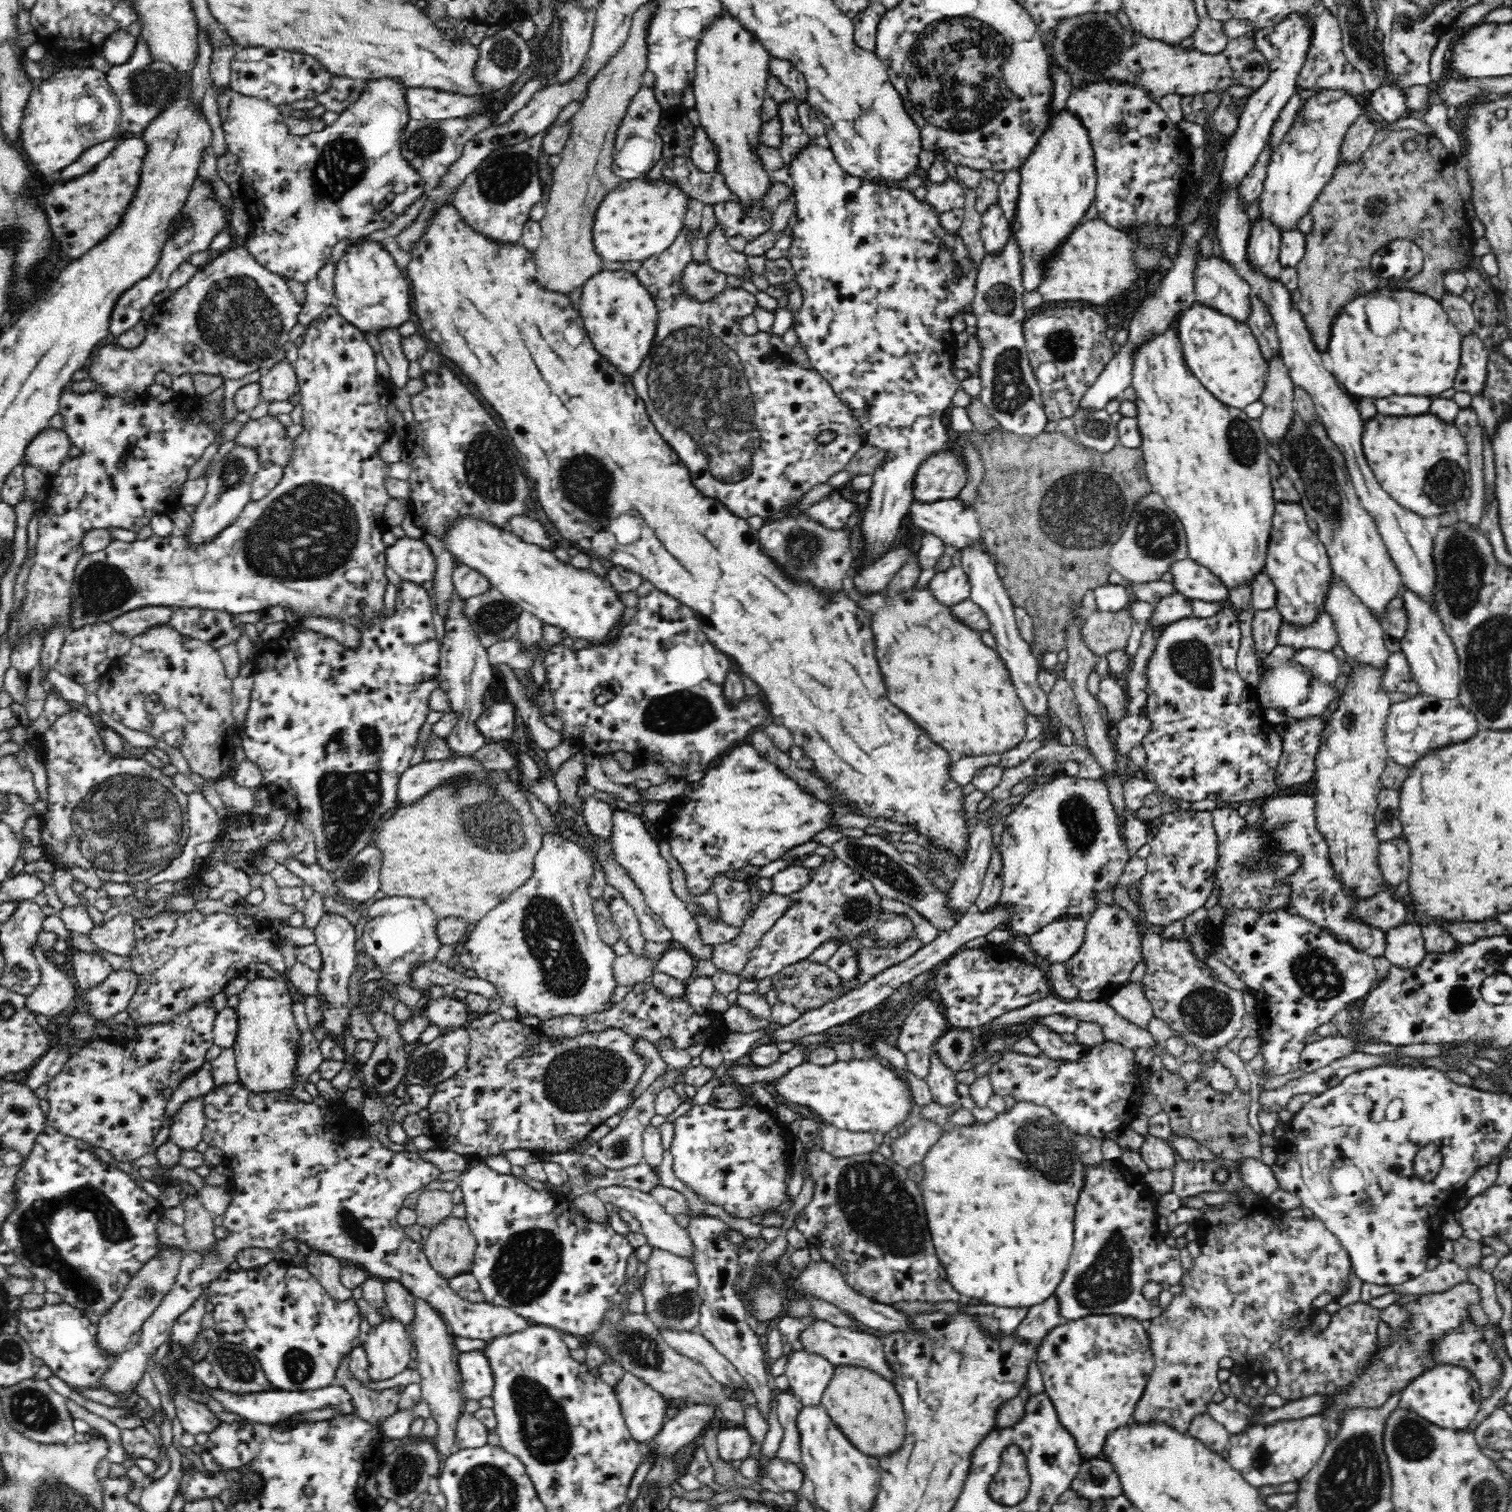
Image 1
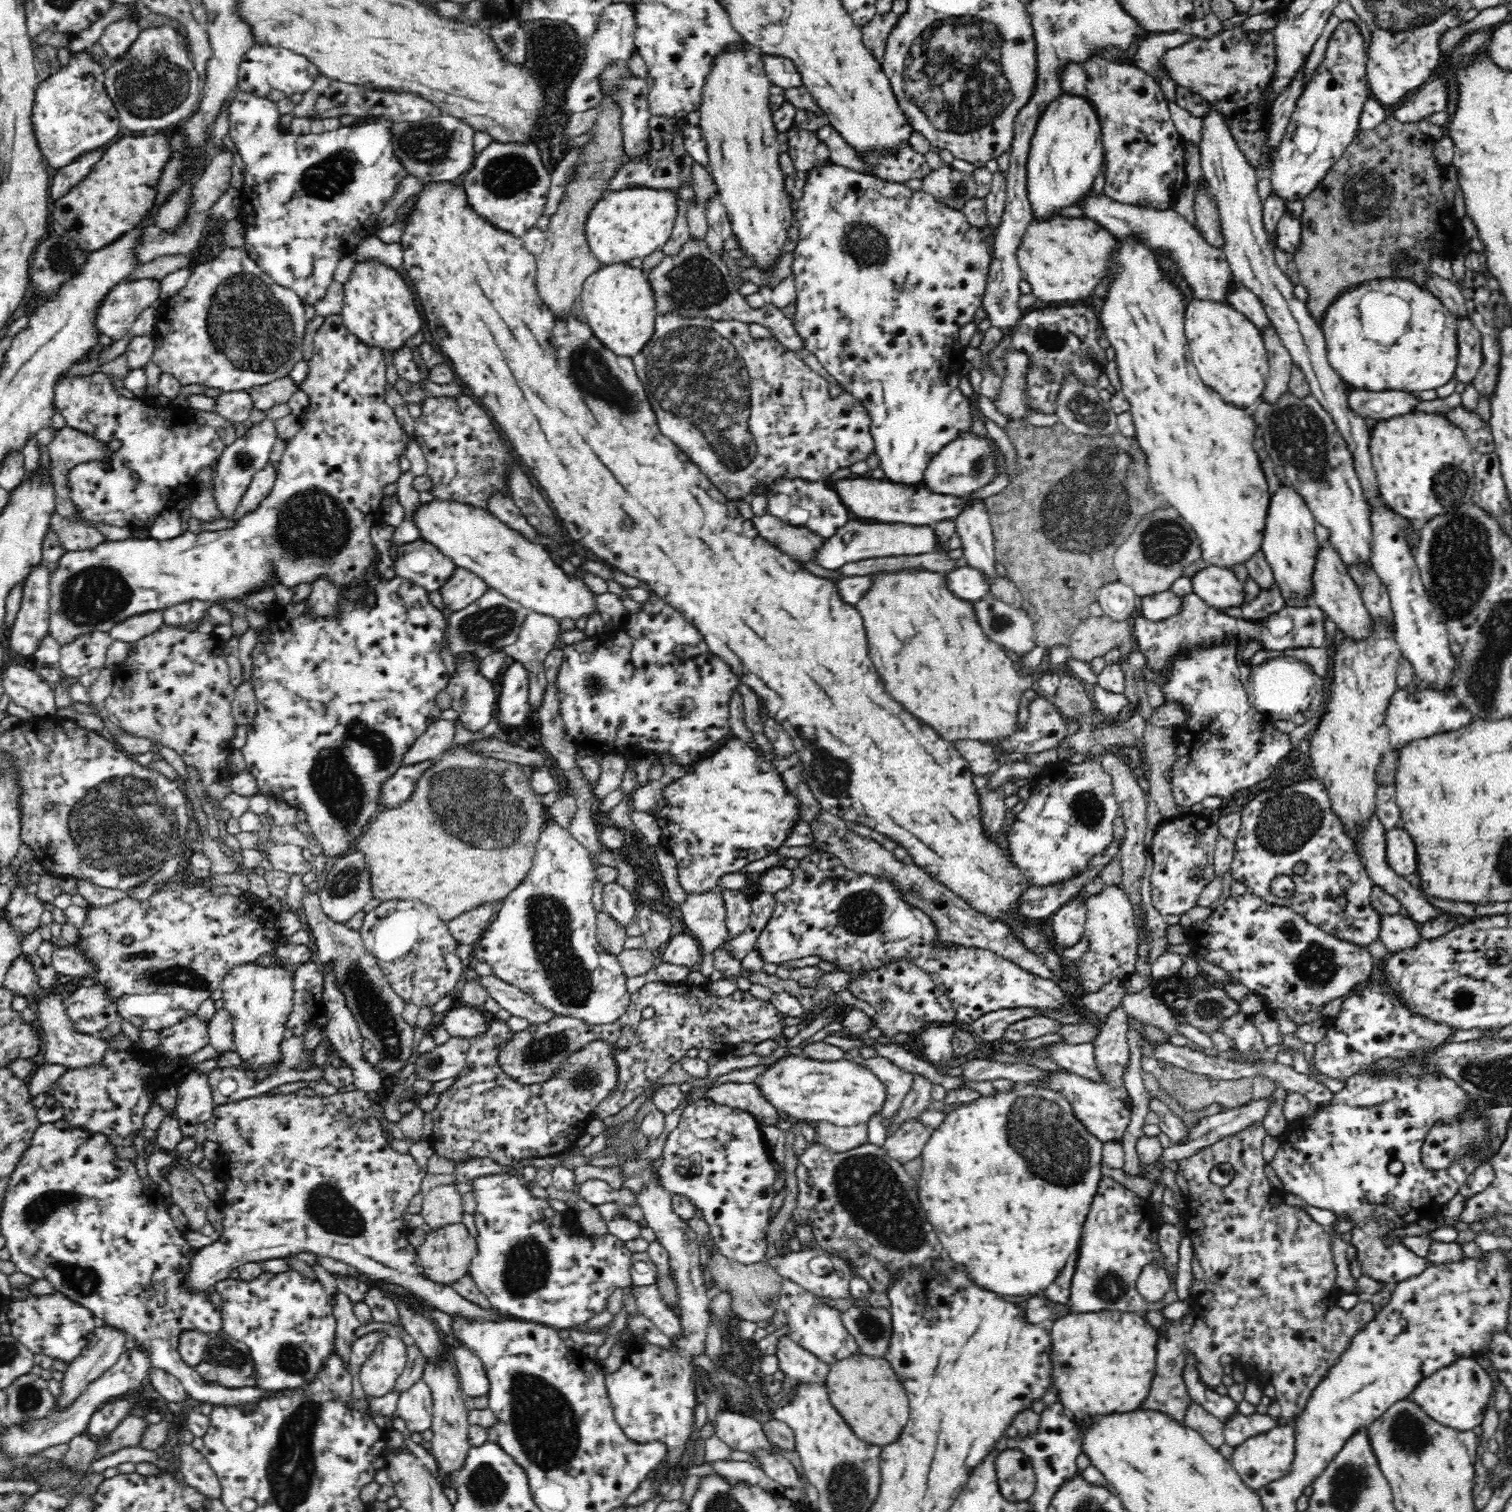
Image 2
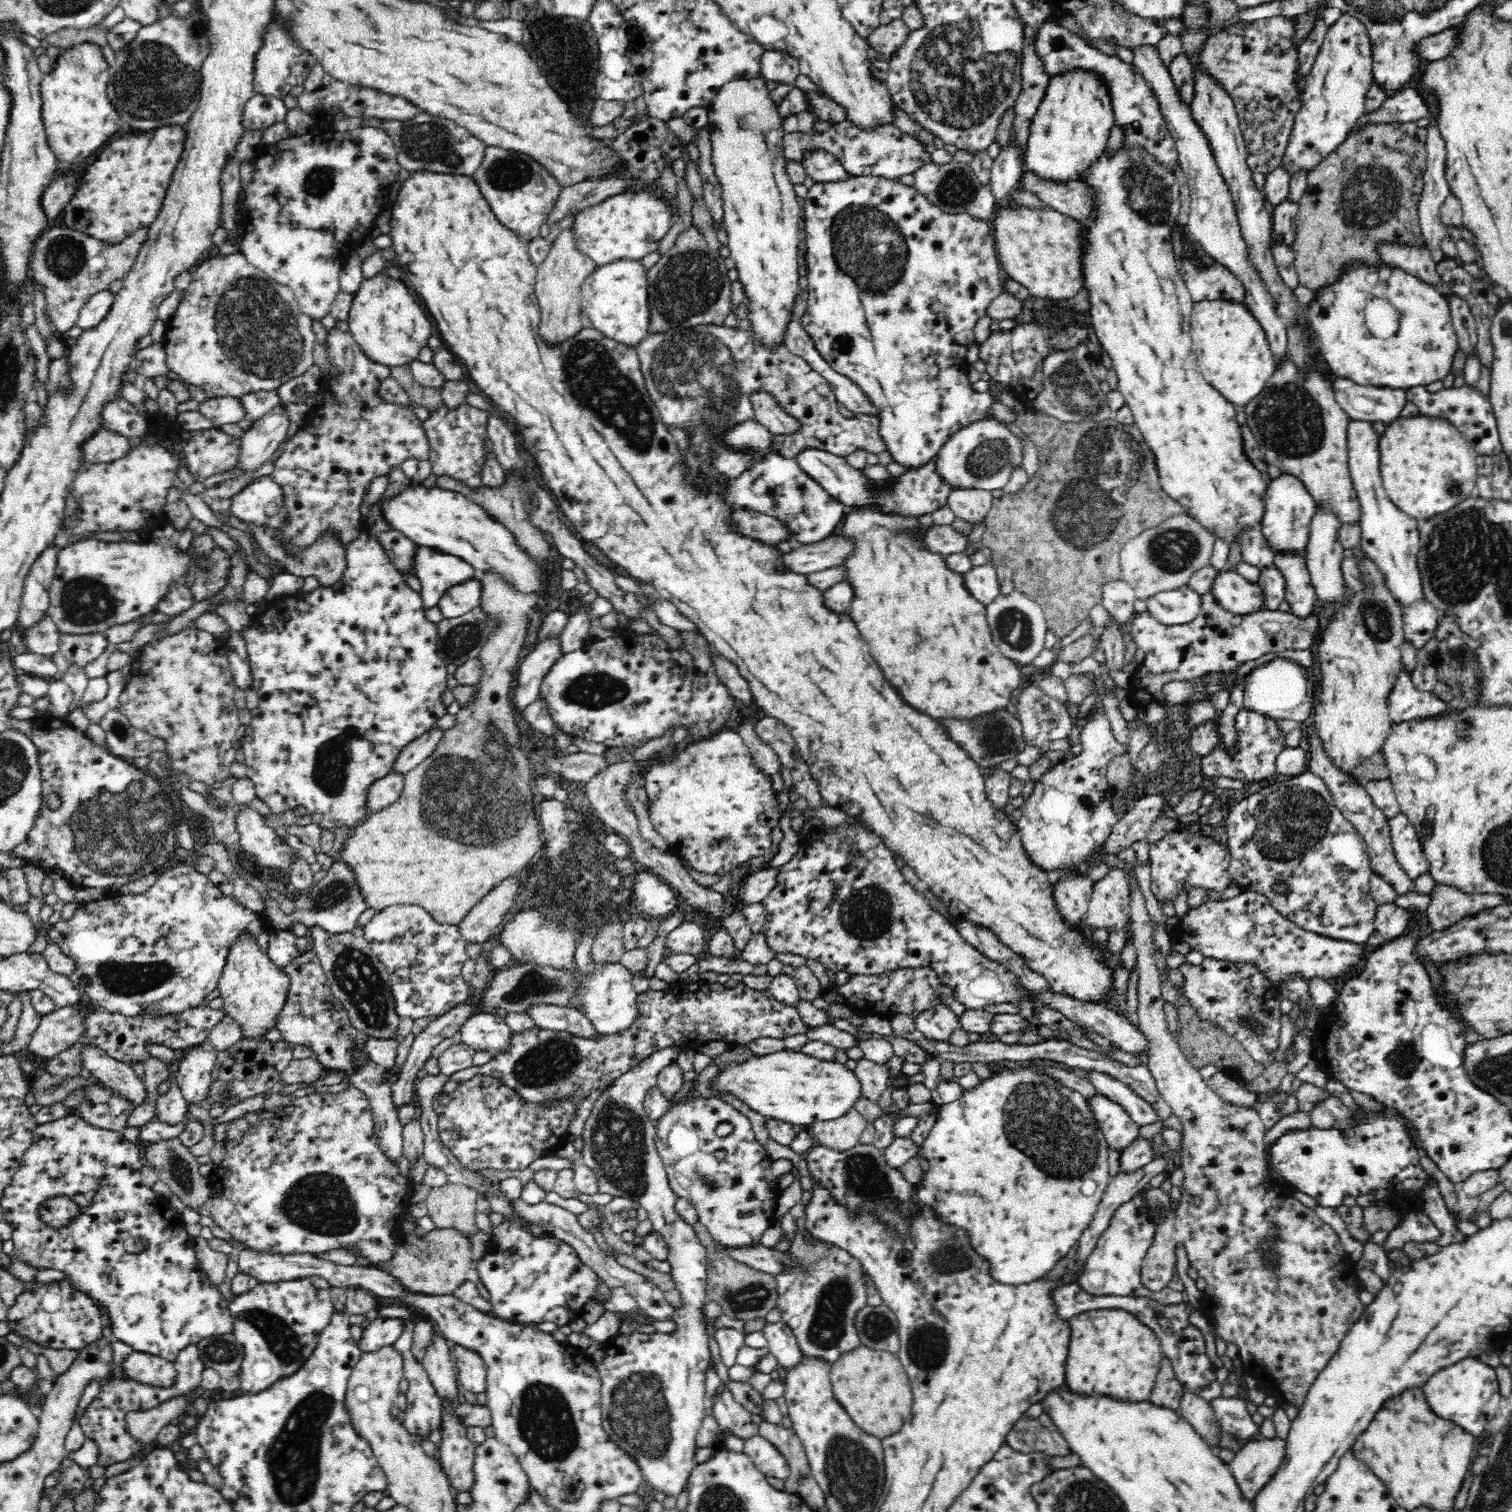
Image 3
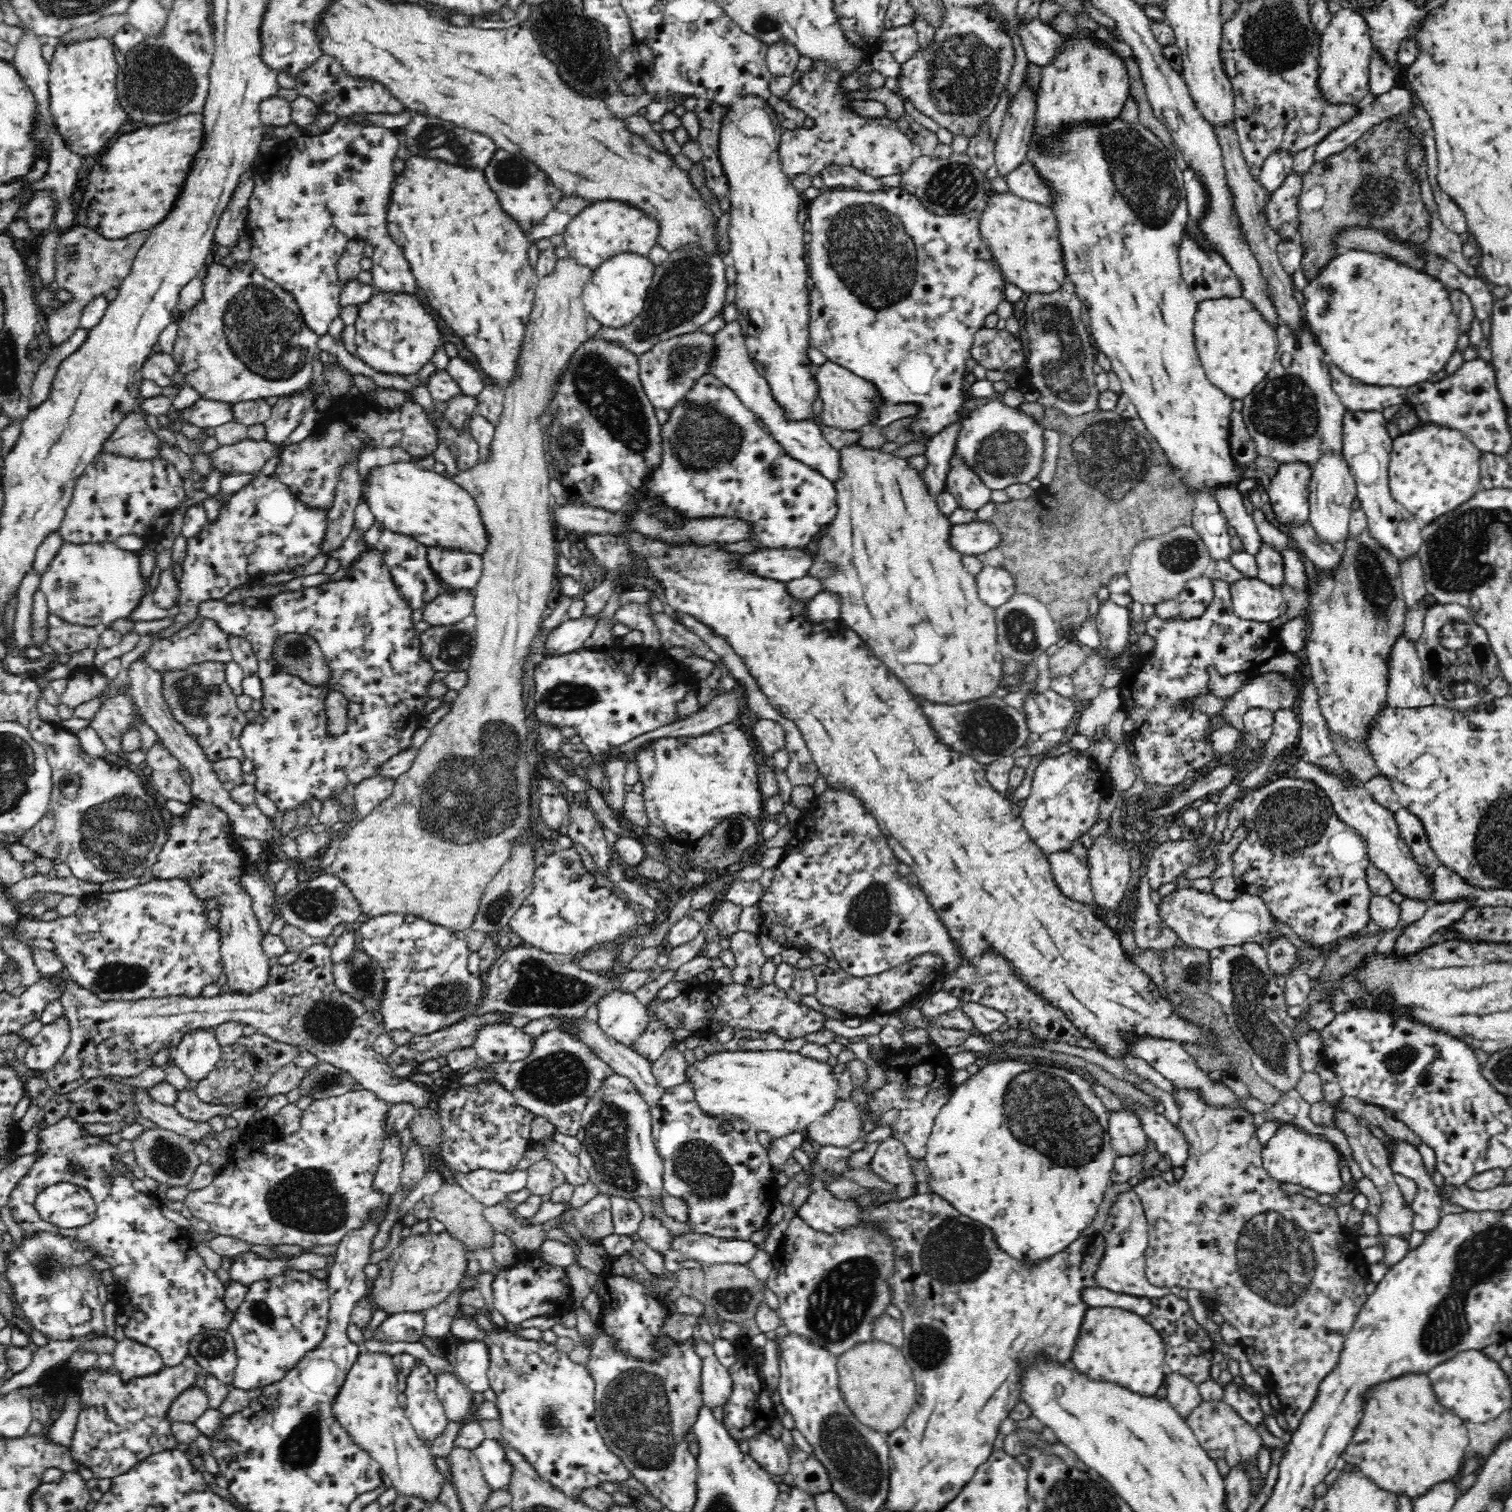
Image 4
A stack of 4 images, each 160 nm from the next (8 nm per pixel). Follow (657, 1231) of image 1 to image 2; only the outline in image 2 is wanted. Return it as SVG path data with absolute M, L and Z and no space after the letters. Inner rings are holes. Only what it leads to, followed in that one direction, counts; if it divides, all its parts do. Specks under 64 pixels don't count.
M596 1177L587 1178L577 1186L579 1198L589 1202L593 1206L618 1201L618 1203L636 1203L634 1195L629 1190L614 1190L608 1182Z

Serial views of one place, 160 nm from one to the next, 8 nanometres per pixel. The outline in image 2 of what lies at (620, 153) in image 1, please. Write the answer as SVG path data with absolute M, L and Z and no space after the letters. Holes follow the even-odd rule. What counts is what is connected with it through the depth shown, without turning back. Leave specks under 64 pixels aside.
M614 60L608 63L600 74L600 89L604 98L611 98L611 101L620 107L624 153L630 154L633 160L640 160L640 156L646 154L650 148L647 128L651 114L647 101L647 83L644 78L638 78L632 72L626 61Z

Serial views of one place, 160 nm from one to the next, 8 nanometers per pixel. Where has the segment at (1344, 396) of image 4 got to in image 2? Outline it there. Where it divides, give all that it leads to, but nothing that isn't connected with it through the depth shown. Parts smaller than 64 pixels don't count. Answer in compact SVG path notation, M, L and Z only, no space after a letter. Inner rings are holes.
M1350 388L1347 396L1349 408L1362 418L1374 418L1374 420L1390 420L1394 416L1412 412L1412 408L1416 406L1416 398L1404 390L1370 392L1360 388Z

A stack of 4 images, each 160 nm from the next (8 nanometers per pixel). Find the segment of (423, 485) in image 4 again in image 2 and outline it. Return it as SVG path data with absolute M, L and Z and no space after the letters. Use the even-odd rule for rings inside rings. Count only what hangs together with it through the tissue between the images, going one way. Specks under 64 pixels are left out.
M440 498L417 503L412 523L418 528L420 539L436 546L460 569L480 576L489 588L531 611L555 616L568 625L596 612L595 593L580 578L564 575L544 546L528 541L488 509Z

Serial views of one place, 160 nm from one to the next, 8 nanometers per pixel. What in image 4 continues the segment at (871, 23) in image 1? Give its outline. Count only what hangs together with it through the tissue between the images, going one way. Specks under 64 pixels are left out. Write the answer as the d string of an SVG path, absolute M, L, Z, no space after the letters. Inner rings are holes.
M910 24L886 30L880 50L890 52L901 65L911 61L921 50L917 29Z

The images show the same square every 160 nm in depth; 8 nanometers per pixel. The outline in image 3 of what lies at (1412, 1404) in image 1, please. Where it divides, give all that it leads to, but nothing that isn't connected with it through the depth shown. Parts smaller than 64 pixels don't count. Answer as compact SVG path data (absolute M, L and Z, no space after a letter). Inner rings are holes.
M1477 1356L1464 1358L1460 1362L1451 1364L1433 1374L1424 1384L1424 1394L1434 1413L1442 1418L1454 1421L1475 1436L1480 1435L1484 1431L1486 1423L1494 1418L1503 1397L1500 1394L1500 1383L1495 1369L1488 1364L1482 1363Z

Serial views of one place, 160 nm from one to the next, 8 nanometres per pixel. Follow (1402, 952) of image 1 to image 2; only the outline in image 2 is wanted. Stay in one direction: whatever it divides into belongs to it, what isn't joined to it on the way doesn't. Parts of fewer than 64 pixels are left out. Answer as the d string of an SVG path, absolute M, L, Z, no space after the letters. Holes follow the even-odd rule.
M1404 911L1383 914L1380 919L1379 938L1388 952L1395 953L1414 946L1421 938L1417 923Z

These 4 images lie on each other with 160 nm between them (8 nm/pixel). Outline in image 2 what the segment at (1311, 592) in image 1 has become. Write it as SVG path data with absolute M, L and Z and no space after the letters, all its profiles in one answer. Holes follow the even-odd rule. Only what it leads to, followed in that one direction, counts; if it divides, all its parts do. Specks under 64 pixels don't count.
M1282 482L1276 493L1271 495L1261 549L1273 569L1273 576L1285 600L1302 600L1312 596L1312 572L1319 549L1314 533L1316 525L1317 521L1303 496L1294 489L1294 485Z

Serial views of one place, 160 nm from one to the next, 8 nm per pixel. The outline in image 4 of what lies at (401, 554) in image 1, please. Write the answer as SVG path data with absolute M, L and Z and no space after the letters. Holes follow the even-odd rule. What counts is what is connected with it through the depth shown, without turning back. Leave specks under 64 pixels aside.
M428 547L428 561L440 579L456 589L474 590L483 577L483 554L460 547Z

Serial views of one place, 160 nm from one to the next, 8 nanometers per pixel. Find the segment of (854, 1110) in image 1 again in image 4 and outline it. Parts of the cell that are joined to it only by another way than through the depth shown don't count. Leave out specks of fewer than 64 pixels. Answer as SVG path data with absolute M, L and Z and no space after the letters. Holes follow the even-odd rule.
M787 1049L712 1052L706 1054L702 1060L696 1058L686 1067L685 1082L691 1085L696 1104L704 1115L741 1121L756 1133L766 1132L768 1138L774 1141L795 1133L805 1135L807 1127L814 1120L832 1110L831 1106L837 1098L838 1090L838 1075L832 1071L832 1066Z

